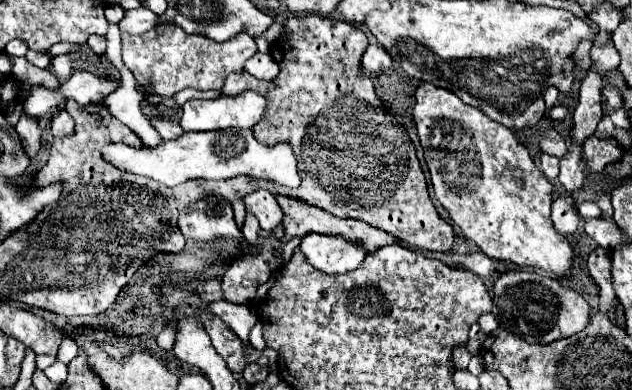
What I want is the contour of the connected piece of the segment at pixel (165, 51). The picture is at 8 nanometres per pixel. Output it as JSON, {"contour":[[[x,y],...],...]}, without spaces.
{"contour":[[[172,23],[156,25],[140,37],[128,37],[122,33],[122,47],[124,63],[134,73],[136,81],[146,89],[148,95],[162,95],[166,107],[178,107],[172,101],[172,95],[186,87],[200,91],[220,89],[224,85],[224,77],[228,73],[240,73],[248,57],[258,51],[248,33],[240,33],[240,37],[232,37],[226,43],[216,43],[204,35],[188,35],[184,29]]]}

